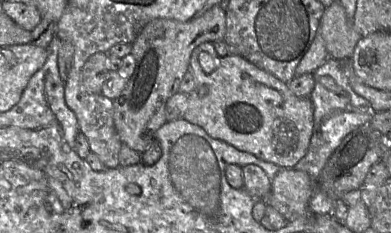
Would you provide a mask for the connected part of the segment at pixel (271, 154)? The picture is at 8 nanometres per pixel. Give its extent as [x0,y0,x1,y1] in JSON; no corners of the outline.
[182,42,313,169]

